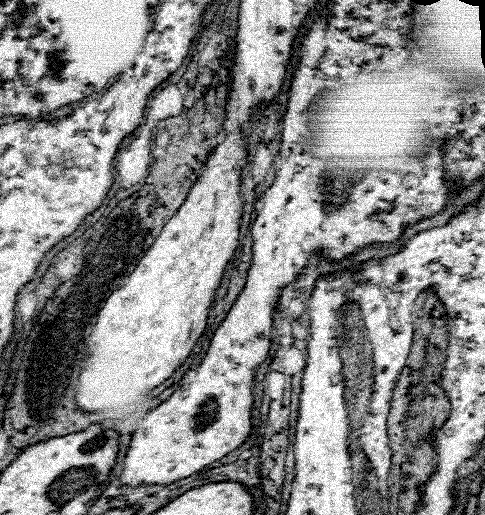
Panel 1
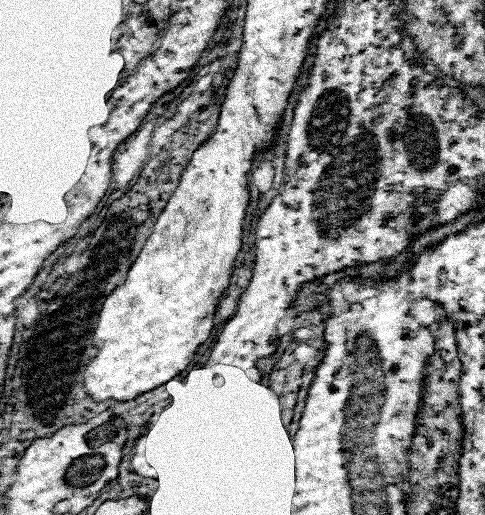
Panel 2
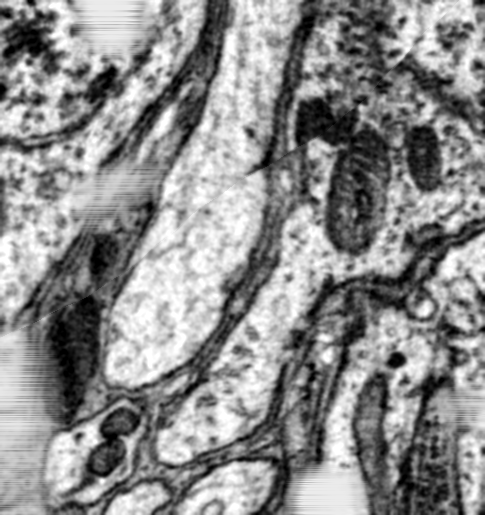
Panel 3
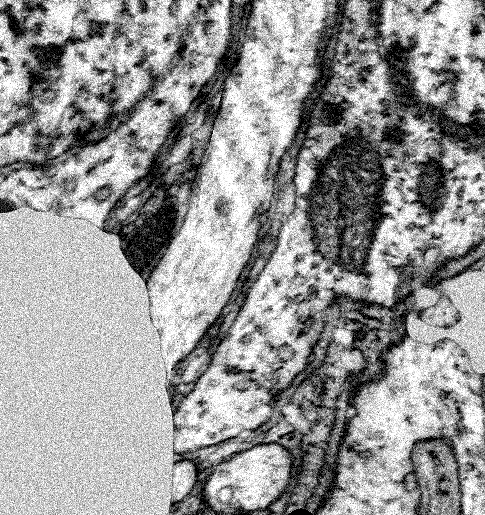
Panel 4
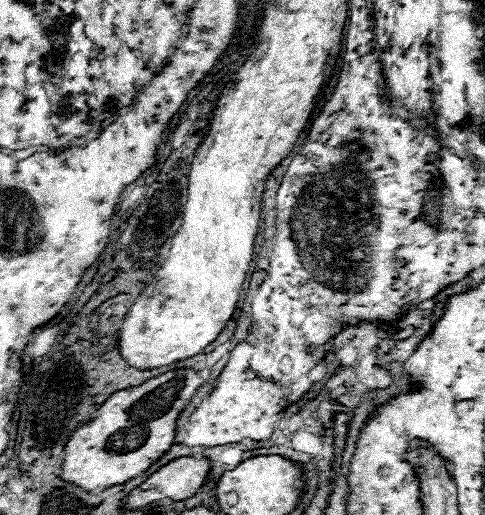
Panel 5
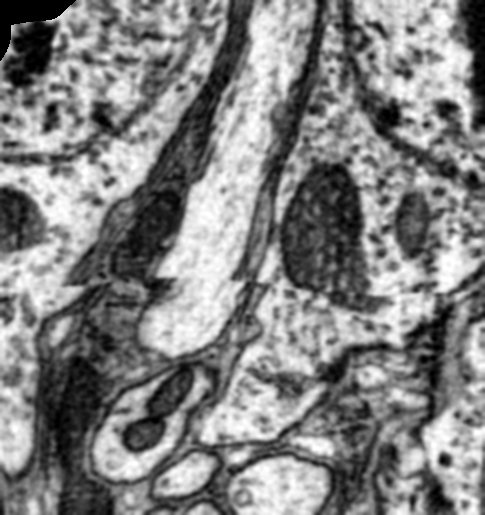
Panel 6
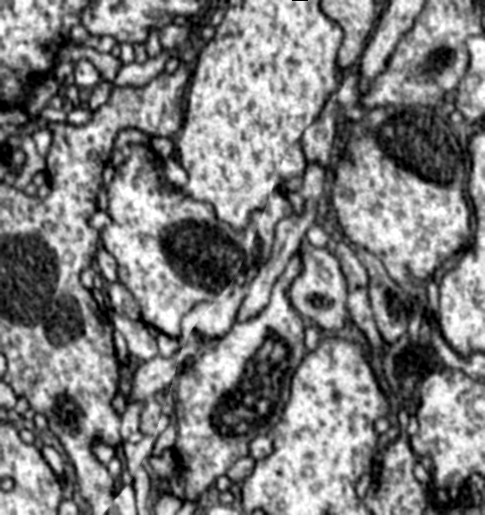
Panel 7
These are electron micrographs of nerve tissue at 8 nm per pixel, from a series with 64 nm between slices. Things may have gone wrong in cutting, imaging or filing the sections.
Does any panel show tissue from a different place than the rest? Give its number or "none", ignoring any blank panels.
7

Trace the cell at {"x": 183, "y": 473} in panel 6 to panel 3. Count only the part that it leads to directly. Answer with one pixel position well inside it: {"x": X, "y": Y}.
{"x": 126, "y": 510}

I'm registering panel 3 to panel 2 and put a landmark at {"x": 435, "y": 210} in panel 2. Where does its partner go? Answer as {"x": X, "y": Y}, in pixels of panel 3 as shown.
{"x": 433, "y": 210}

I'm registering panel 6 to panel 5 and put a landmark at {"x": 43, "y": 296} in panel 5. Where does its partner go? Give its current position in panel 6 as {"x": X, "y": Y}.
{"x": 34, "y": 280}

